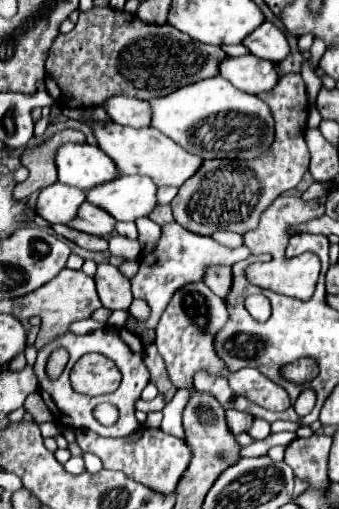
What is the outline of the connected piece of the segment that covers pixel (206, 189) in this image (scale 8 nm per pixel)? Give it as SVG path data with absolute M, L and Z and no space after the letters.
M300 74L280 76L272 92L258 94L270 108L276 120L276 140L272 152L260 160L204 160L200 172L188 178L176 198L172 200L174 220L186 230L212 236L216 230L228 230L246 234L258 226L260 214L284 192L294 190L310 166L310 152L304 142L306 118L308 118L308 98Z

